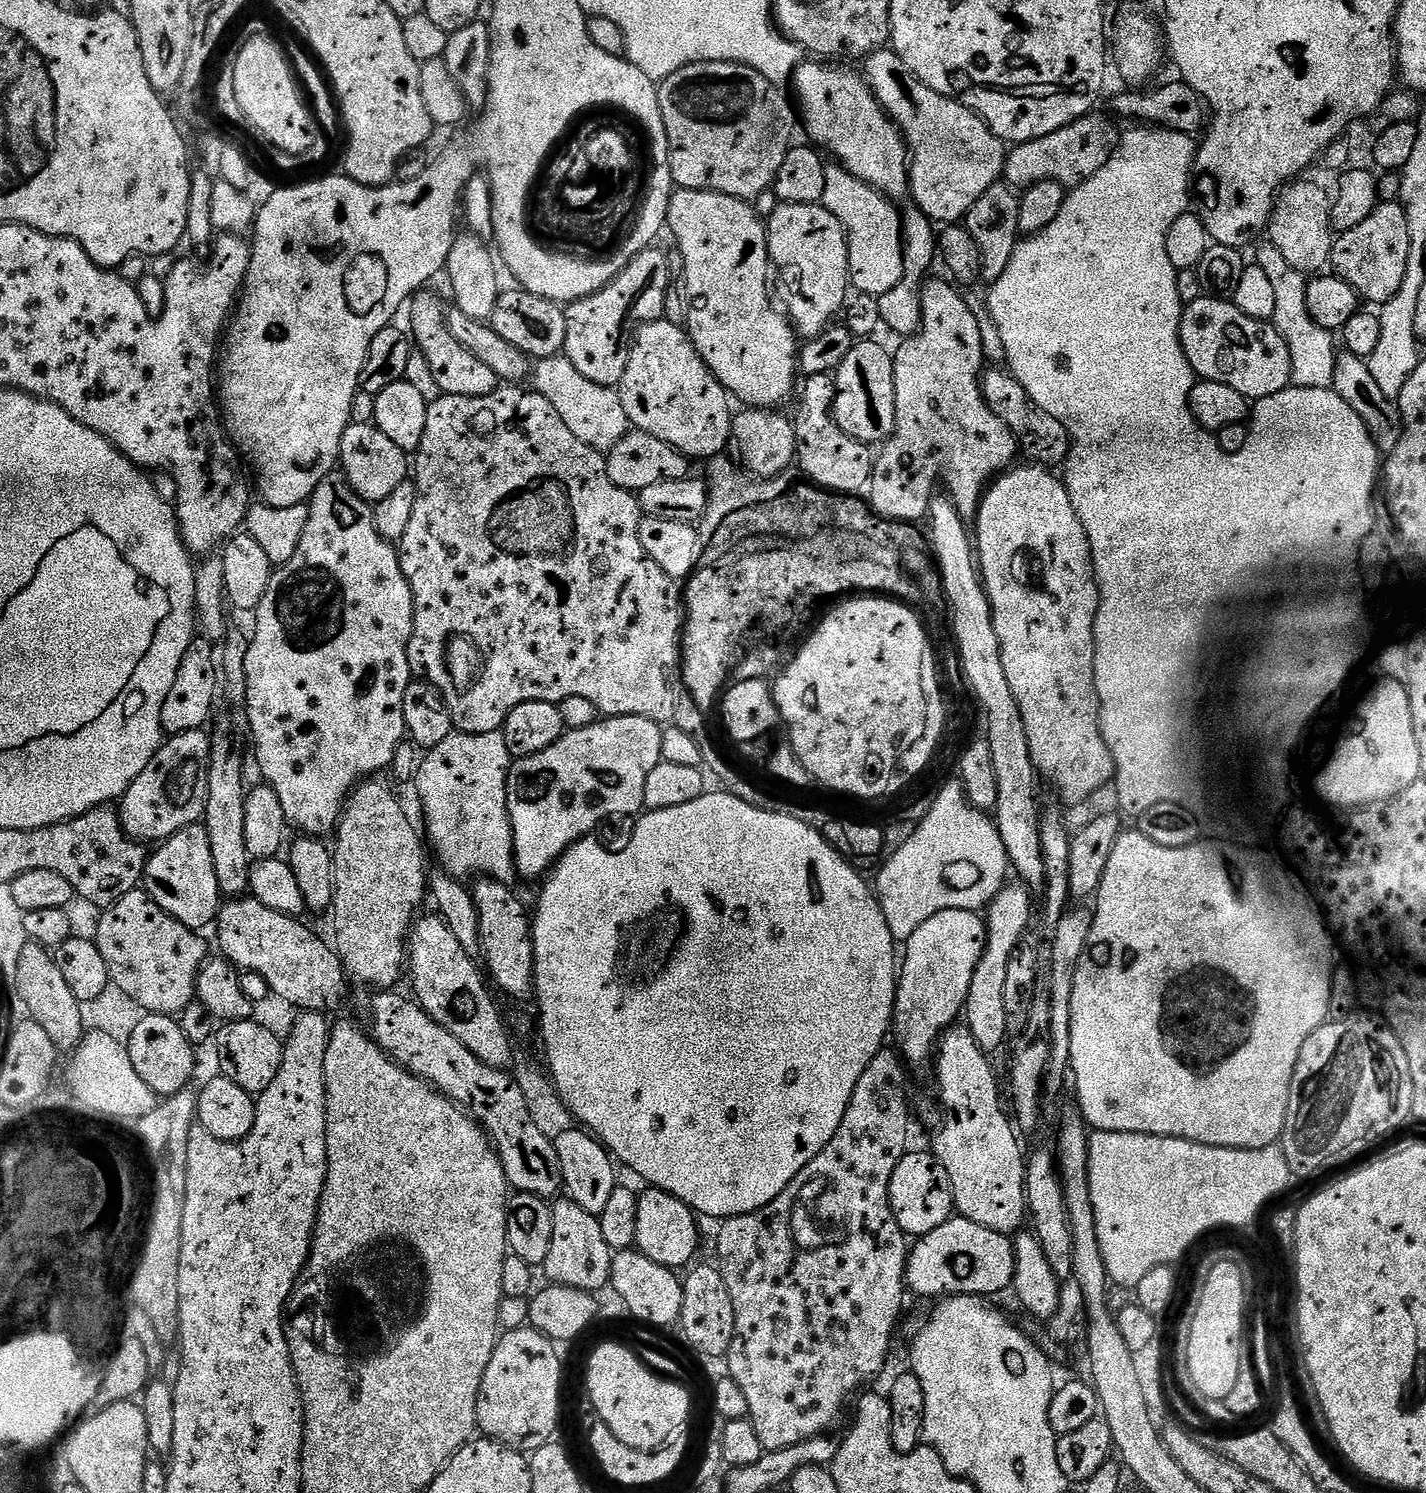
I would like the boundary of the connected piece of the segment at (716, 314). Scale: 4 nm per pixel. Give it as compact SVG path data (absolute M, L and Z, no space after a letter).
M681 188L673 191L670 198L670 210L668 211L667 231L672 231L672 236L676 239L675 247L679 249L684 263L682 279L684 278L684 296L688 299L688 324L686 331L692 345L698 350L702 362L718 378L718 382L733 397L741 400L741 405L749 408L766 408L769 410L780 406L780 403L787 398L797 387L796 376L798 377L798 337L796 329L792 327L787 315L779 307L772 305L772 300L768 297L768 272L770 273L770 261L768 259L768 230L765 221L757 215L753 205L746 200L739 200L726 194L717 192L703 192L702 190L690 190Z

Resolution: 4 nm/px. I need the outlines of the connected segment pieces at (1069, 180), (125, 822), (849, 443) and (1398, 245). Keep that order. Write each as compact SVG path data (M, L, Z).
M1089 114L1078 118L1074 122L1062 126L1062 130L1054 130L1054 134L1046 134L1046 138L1034 138L1030 142L1015 145L1007 153L1004 161L1003 179L1013 189L1023 190L1047 180L1056 180L1065 186L1075 186L1090 179L1094 174L1098 174L1098 170L1102 170L1102 166L1106 166L1106 162L1110 162L1114 150L1120 144L1122 132L1121 129L1116 129L1106 117L1096 115Z
M198 728L177 732L161 743L154 758L150 758L150 766L134 778L118 804L120 825L129 840L163 842L178 830L201 823L204 815L202 789L208 783L208 754L211 751L209 733Z
M820 373L807 377L800 392L800 413L794 416L796 430L795 463L805 472L813 485L830 492L856 494L869 483L872 475L873 453L869 445L851 440L832 419L832 400L836 396L836 382L829 374Z
M1399 202L1379 203L1364 222L1353 229L1339 233L1332 242L1330 261L1335 275L1351 286L1356 295L1368 300L1372 306L1383 306L1387 300L1398 294L1402 278L1406 278L1406 262L1410 258L1410 230L1404 208Z

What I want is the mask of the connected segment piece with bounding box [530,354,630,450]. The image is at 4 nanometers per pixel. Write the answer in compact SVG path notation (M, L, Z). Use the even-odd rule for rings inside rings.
M563 354L535 361L530 384L535 392L546 398L546 402L550 402L550 406L554 406L554 410L558 410L562 422L566 422L566 430L570 430L570 434L574 434L574 438L586 446L597 450L613 448L630 430L619 391L598 386L598 382L590 382L590 378L574 370L572 363Z

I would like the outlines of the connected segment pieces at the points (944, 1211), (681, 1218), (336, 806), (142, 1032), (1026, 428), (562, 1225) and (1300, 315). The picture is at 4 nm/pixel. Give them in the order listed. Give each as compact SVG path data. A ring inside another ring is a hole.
M912 1150L901 1158L896 1169L892 1171L888 1197L898 1226L909 1238L919 1238L930 1234L930 1230L938 1230L938 1226L951 1220L954 1215L950 1178L942 1162L936 1160L928 1150Z
M648 1186L643 1190L645 1192L641 1191L637 1198L635 1251L646 1254L646 1258L650 1258L650 1262L658 1262L658 1266L673 1270L687 1269L697 1259L696 1247L700 1244L700 1228L696 1225L697 1213L693 1212L686 1202L674 1198L661 1188Z
M329 474L324 477L323 482L316 487L312 492L311 500L307 501L308 506L308 521L306 522L306 530L302 530L302 540L298 542L298 550L294 550L294 558L290 558L290 562L279 565L273 571L270 582L266 586L266 594L262 598L262 602L256 607L255 614L257 618L257 626L250 635L250 639L247 642L247 650L245 660L245 674L246 674L246 698L245 698L245 709L248 715L247 731L252 731L252 744L256 747L256 764L260 767L260 772L264 775L263 783L267 787L274 790L274 794L278 794L278 802L282 802L282 814L284 815L285 821L289 825L292 824L297 828L297 833L303 834L308 838L324 838L339 825L340 814L344 811L345 803L349 796L352 794L353 788L357 784L367 781L375 772L380 772L383 768L387 769L391 765L396 748L405 739L406 733L404 731L404 715L402 714L402 698L406 698L406 690L408 685L413 683L414 677L410 670L410 662L408 661L408 639L412 633L412 591L408 585L408 579L402 574L402 566L400 565L400 558L397 549L393 547L389 541L385 540L383 536L378 534L376 529L376 523L372 517L374 511L373 505L369 501L364 500L360 496L357 496L351 488L348 487L347 483L343 479L337 478L335 475Z
M147 1013L126 1042L132 1064L139 1076L159 1097L170 1097L185 1089L194 1072L194 1046L182 1033L177 1019Z
M1007 367L991 368L981 375L980 389L992 413L1012 432L1017 449L1032 459L1029 461L1040 466L1051 465L1051 460L1058 459L1063 452L1065 455L1066 433L1060 423L1050 418L1050 414L1042 410L1042 406L1038 406L1038 402L1034 402L1030 394L1026 394L1026 390L1022 390L1022 386L1013 378Z
M567 1198L551 1201L554 1235L550 1238L550 1254L546 1254L542 1271L551 1283L574 1286L574 1290L597 1293L610 1284L614 1251L606 1244L600 1217L582 1210L578 1202ZM561 1199L561 1200L560 1200Z
M1269 240L1263 242L1254 256L1254 262L1265 271L1272 284L1273 293L1277 299L1271 323L1282 334L1288 344L1291 354L1292 384L1298 388L1324 389L1333 382L1336 354L1330 350L1333 335L1324 327L1318 326L1309 314L1306 306L1307 281L1305 275L1292 266L1279 253L1278 248Z

